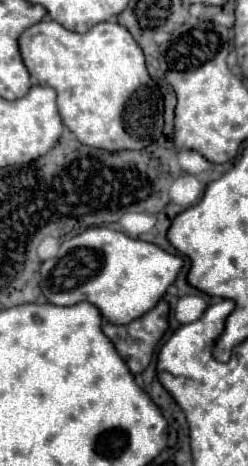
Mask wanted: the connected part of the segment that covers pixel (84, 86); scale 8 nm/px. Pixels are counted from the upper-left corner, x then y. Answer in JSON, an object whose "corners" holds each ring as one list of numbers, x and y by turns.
{"corners":[[41,20,33,26,29,26,21,36,19,36,19,50,21,50,21,58,23,58,23,64,27,66,31,78,39,84,39,86,49,86,57,92,57,106,59,106,59,114,61,114,61,120,63,124,77,136,77,140,81,144,87,144,87,146,93,146,93,148,103,148,103,150,141,150,145,146,149,146,151,142,155,142,159,136,161,136,161,130,163,130,163,96,159,92,159,86,149,78,147,74,147,68,145,68,145,58,143,58,143,50,137,46,137,42,133,40,133,36,117,22,99,22,97,26,93,26,89,32,85,34,77,34,77,32,71,32,71,30,65,30,59,22,55,20]]}

